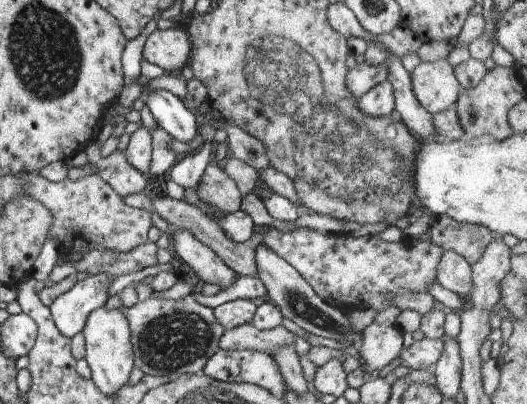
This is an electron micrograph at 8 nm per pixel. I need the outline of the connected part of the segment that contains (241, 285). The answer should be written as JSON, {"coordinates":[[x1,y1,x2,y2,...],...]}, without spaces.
{"coordinates":[[237,277,230,286,221,289,215,296,203,296,198,291,193,293,194,300,209,309,236,299,248,299,259,302,266,299,265,286,258,277]]}

